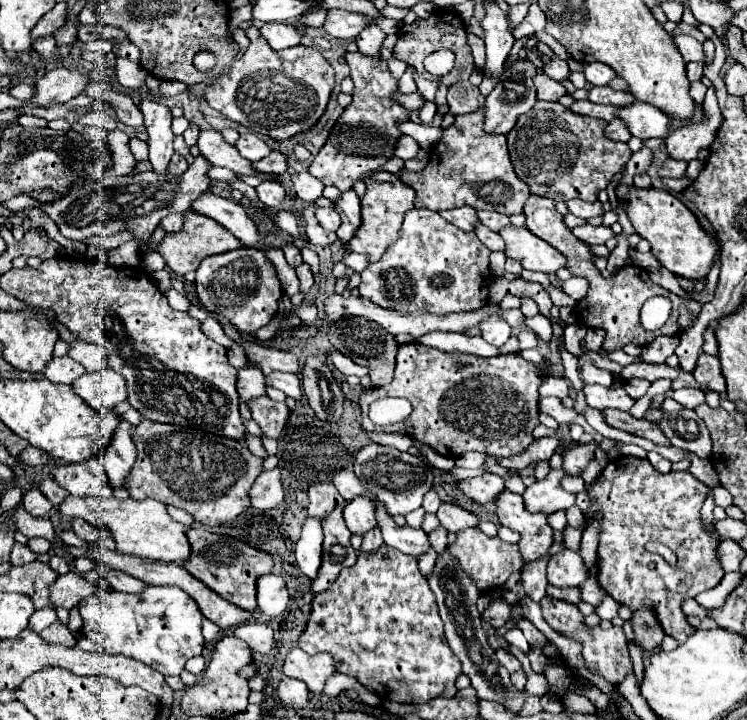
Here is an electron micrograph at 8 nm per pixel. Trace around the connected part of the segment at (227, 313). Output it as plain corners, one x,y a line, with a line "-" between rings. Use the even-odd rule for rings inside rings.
239,248
207,256
197,268
195,288
203,310
225,316
243,334
253,334
267,326
277,314
277,304
283,296
277,270
259,248

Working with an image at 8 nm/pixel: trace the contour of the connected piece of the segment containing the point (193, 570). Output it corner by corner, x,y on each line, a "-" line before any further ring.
191,528
187,530
187,540
191,544
191,556
181,564
191,576
201,580
205,586
209,586
213,592
217,592
221,598
229,600
231,604
253,612
257,608
255,602
255,580
261,574
269,574
273,570
273,558
257,548
251,548
249,544
243,544
229,536
211,534
203,528

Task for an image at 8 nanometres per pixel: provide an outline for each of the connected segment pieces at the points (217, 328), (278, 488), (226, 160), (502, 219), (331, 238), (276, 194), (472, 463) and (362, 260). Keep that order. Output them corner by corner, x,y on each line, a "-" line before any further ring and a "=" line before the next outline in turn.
208,316
201,323
202,331
212,340
221,344
225,348
231,347
235,342
224,333
221,324
211,316
=
279,468
269,470
269,472
261,472
249,490
251,508
255,508
255,510
275,508
277,504
281,504
283,496
285,494
283,494
283,484
279,480
=
215,128
201,130
197,148
199,148
201,156
207,158
211,164
229,168
229,170
233,170
237,174
253,176
253,170
249,170
251,162
245,162
245,158
241,158
241,154
237,154
237,150
223,140
219,130
215,130
=
479,210
477,212
477,216
479,216
479,222
481,224
485,224
489,230
493,230
493,232
499,232
501,228
505,228
505,226
509,226
511,222
509,222
509,216
505,216
505,214
499,214
499,212
487,212
487,210
=
305,206
305,208
301,210
301,214
303,214
303,218
305,218
307,238
309,238
309,242
311,242
313,246
323,246
323,248
327,248
327,246
331,246
331,244
337,240
337,236
335,236
333,232
327,232
327,230
323,230
323,228
317,224
317,220
315,220
315,208
313,208
313,206
=
261,182
255,190
257,190
259,202
263,202
269,208
277,208
287,198
287,192
279,182
=
469,452
469,454
461,454
455,458
455,464
457,466
463,466
463,468
481,468
485,462
485,456
483,454
477,454
477,452
=
345,254
345,256
341,258
341,262
343,262
347,268
355,270
355,272
361,272
361,270
365,270
365,266
369,266
365,254

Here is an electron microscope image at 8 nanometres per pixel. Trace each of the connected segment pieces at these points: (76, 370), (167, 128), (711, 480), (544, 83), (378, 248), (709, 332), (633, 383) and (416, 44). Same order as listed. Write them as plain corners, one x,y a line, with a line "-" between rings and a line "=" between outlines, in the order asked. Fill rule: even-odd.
61,356
61,358
51,358
49,364
43,370
43,376
55,384
71,384
73,380
77,380
81,374
85,374
85,368
81,364
77,364
73,358
69,356
=
143,100
141,112
145,116
145,128
147,128
147,134
149,134
147,144
149,144
149,162
153,166
153,172
169,174
167,168
169,168
169,160
173,156
173,144
171,144
173,142
173,132
171,132
173,118
171,118
171,110
157,100
=
695,455
691,456
689,471
703,483
710,487
720,486
719,479
710,460
702,460
=
543,72
535,74
533,76
533,82
535,82
535,90
537,90
537,100
551,100
551,102
557,102
561,96
565,96
565,88
561,86
561,82
557,80
551,80
549,76
545,76
=
373,172
369,178
365,178
365,196
361,198
361,226
357,228
355,236
349,240
349,250
351,252
367,252
369,262
377,262
381,254
387,250
389,242
397,238
397,230
401,228
401,218
407,210
413,208
415,194
405,186
397,174
389,172
=
707,328
703,334
703,352
717,356
717,340
713,340
713,328
=
633,378
633,380
629,380
629,382
625,382
625,392
633,398
633,400
637,400
637,398
641,398
641,396
645,396
645,392
647,392
647,388
649,388
651,384
647,382
647,380
643,380
643,378
=
435,10
431,16
427,16
427,18
417,18
413,24
409,24
409,26
401,26
401,30
399,30
399,40
397,40
397,44
393,46
393,56
395,58
399,58
399,60
403,60
403,62
407,62
407,64
411,64
411,66
415,66
415,70
425,78
425,80
443,80
447,86
445,88
449,88
451,84
455,84
457,80
467,80
469,78
469,74
475,70
475,64
473,64
473,56
471,56
471,46
469,46
469,42
467,42
467,32
465,32
465,26
463,26
463,20
461,20
461,16
457,16
455,12
449,12
449,10
-
441,48
447,48
447,50
451,50
457,58
455,58
455,68
453,68
453,72
449,72
447,76
443,76
443,78
437,78
437,76
431,76
425,68
423,68
423,60
425,60
425,56
429,56
429,54
433,54
433,52
437,52
437,50
441,50

